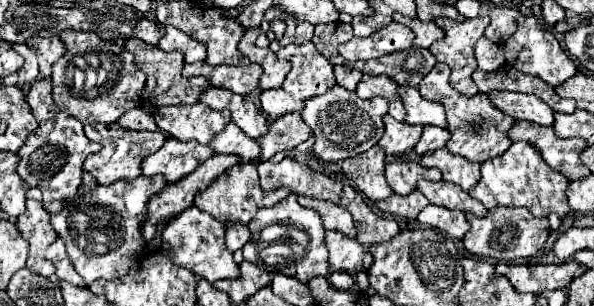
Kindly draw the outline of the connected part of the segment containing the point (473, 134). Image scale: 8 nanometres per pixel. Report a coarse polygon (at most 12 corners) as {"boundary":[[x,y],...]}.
{"boundary":[[444,63],[418,85],[446,107],[446,149],[474,163],[502,155],[514,117],[464,97]]}

